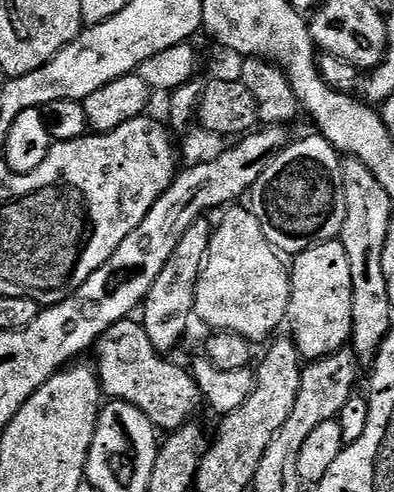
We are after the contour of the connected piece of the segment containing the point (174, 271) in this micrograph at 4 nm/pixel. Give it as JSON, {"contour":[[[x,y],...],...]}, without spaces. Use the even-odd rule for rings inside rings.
{"contour":[[[201,218],[182,234],[182,242],[170,254],[170,262],[162,266],[162,274],[150,286],[150,294],[142,305],[142,323],[146,334],[150,334],[150,342],[162,354],[172,354],[180,344],[184,331],[188,328],[188,319],[191,321],[196,306],[196,283],[200,281],[200,274],[204,270],[204,259],[208,256],[208,247],[212,241],[214,231],[213,221],[208,218]]]}

